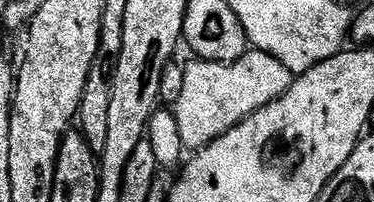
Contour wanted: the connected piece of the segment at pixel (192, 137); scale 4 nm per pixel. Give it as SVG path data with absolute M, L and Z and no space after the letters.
M249 49L232 63L191 61L184 66L185 86L173 105L178 132L184 148L207 147L233 125L249 117L257 109L269 105L289 89L293 78L289 69L267 51Z

